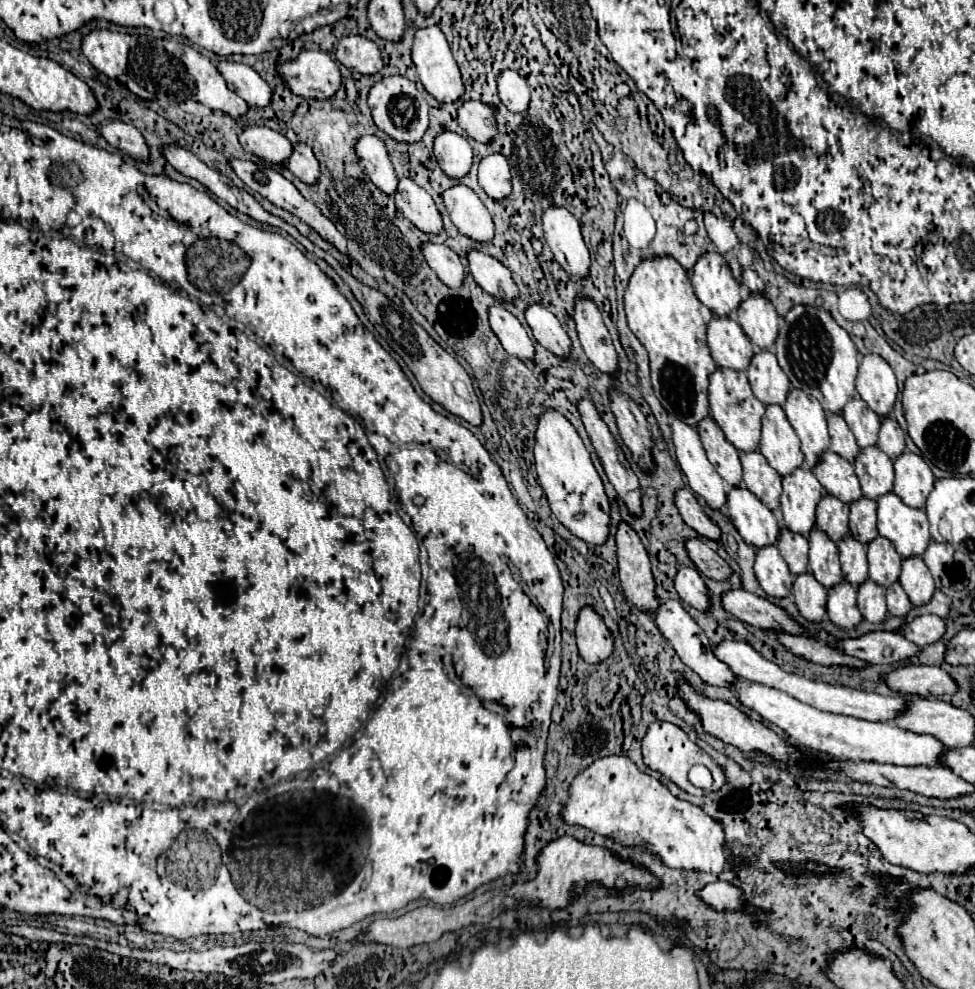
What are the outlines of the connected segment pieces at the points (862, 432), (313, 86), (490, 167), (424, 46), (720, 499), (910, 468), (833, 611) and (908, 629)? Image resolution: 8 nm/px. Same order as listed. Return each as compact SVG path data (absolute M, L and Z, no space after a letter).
M860 398L850 400L844 406L842 416L844 416L846 424L850 426L850 430L854 432L858 446L866 448L866 446L876 444L878 430L880 430L880 416L876 416L876 412L872 412L868 408L868 404L864 404L864 400L860 400Z
M302 50L296 60L276 66L290 90L302 98L328 100L342 86L342 74L336 60L326 52Z
M492 154L482 158L478 168L478 182L484 192L494 200L504 200L512 192L512 176L508 160L502 154Z
M428 26L428 28L422 28L416 32L414 48L412 48L412 62L416 64L422 86L438 102L456 102L464 94L464 84L462 84L458 64L456 64L452 52L450 52L450 46L438 26Z
M674 420L672 440L676 446L678 464L686 474L690 488L700 494L708 506L722 508L726 504L728 484L724 484L724 478L708 462L698 430L684 424L682 420Z
M902 452L894 460L894 492L904 504L912 508L924 508L928 492L932 492L934 474L922 456L914 452Z
M842 580L840 584L836 584L836 588L828 590L828 618L844 630L854 628L862 620L860 610L856 606L856 592L858 588L848 580Z
M924 614L924 616L914 618L912 622L902 624L900 634L906 640L914 642L916 646L924 648L924 646L934 644L936 640L942 638L942 634L944 634L944 620L934 616L934 614Z

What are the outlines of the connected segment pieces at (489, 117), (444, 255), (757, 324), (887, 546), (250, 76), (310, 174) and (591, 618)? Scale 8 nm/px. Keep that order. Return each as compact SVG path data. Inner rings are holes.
M476 100L462 104L458 110L458 124L470 138L482 144L490 144L492 136L496 136L496 118L492 114L492 108Z
M424 244L422 252L430 264L430 268L438 274L438 278L450 286L460 288L464 282L464 264L456 252L452 252L448 246L442 244Z
M752 292L746 300L740 302L736 320L752 344L756 344L760 350L774 346L774 340L778 336L778 314L762 292Z
M876 536L872 542L868 542L868 568L870 578L880 586L890 586L900 576L900 564L902 556L892 548L890 540L884 540L884 536Z
M218 62L218 70L224 76L228 88L244 98L250 106L270 106L272 88L260 78L254 68L236 62Z
M294 144L294 152L286 162L286 168L304 184L316 184L320 178L318 160L314 158L310 146Z
M584 606L578 614L576 644L580 656L588 664L598 664L606 660L614 650L614 636L604 624L604 618L592 606Z

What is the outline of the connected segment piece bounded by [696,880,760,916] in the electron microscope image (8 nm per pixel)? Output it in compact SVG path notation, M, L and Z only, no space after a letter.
M722 880L706 884L700 892L696 892L696 896L700 896L700 900L704 900L714 910L726 910L726 912L740 910L746 916L760 914L760 908L756 908L754 904L748 904L744 900L744 892L740 892L740 888L736 888L728 882L722 882Z

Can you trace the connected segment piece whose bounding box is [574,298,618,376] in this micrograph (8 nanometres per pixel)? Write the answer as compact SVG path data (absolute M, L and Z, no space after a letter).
M578 298L574 320L576 320L578 338L582 342L586 356L590 358L590 362L600 372L614 376L618 372L618 354L612 346L610 334L604 326L602 314L596 308L596 304L592 300Z

